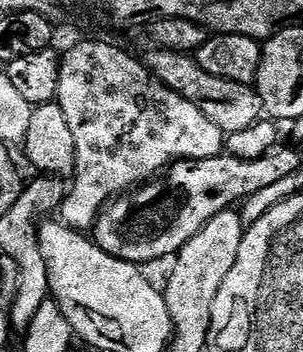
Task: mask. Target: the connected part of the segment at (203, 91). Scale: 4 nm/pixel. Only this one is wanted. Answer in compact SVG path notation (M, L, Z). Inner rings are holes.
M153 48L153 53L146 57L146 64L152 71L152 75L166 86L170 91L182 95L214 127L221 129L224 134L244 133L247 129L252 129L265 116L264 104L260 98L260 93L251 85L234 83L230 79L218 79L218 75L210 75L198 67L195 56L187 53L175 53L169 49Z

